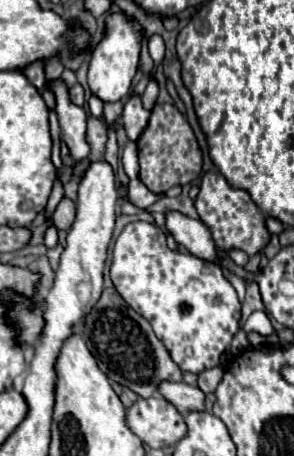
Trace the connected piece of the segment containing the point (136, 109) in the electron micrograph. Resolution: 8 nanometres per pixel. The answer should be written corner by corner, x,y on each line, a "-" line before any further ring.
138,96
130,98
130,110
122,112
122,122
124,122
124,130
128,140
136,142
140,138
140,134
144,132
144,126
148,124
148,116
150,112
142,106

